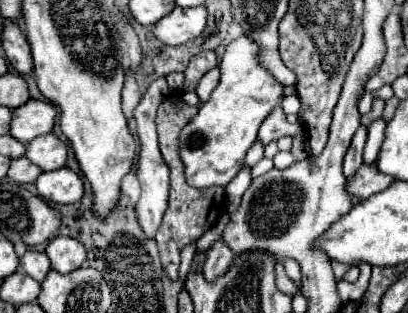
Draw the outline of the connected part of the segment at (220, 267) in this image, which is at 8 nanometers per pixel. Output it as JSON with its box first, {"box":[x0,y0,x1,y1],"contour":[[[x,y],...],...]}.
{"box":[203,241,233,281],"contour":[[[217,241],[207,255],[207,261],[203,265],[203,275],[207,281],[215,281],[217,277],[221,277],[233,263],[233,251],[229,247],[225,247],[223,241]]]}

